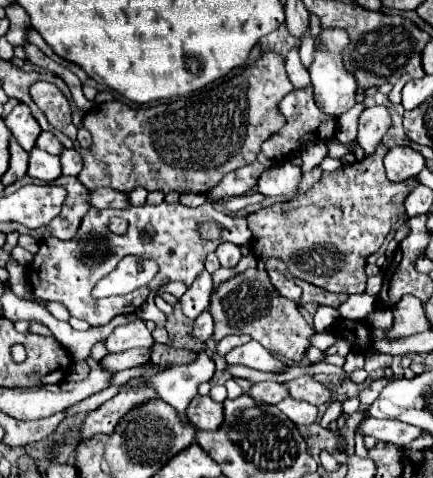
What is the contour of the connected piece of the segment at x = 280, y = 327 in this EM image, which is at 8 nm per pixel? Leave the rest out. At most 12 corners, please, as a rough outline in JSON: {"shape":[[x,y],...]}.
{"shape":[[245,270],[211,298],[215,342],[249,334],[289,366],[315,328],[269,274]]}

